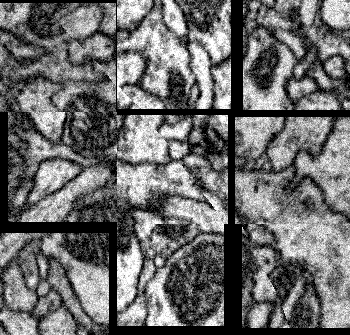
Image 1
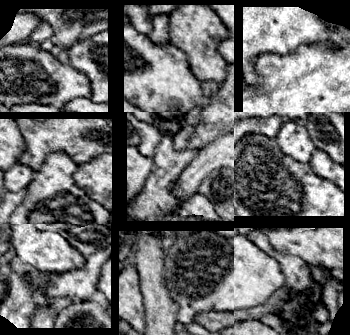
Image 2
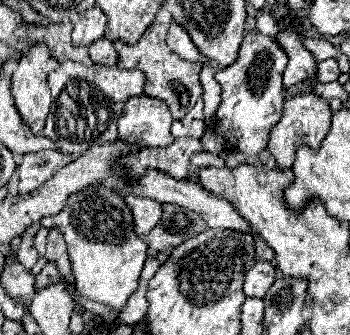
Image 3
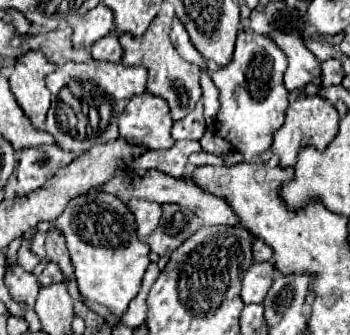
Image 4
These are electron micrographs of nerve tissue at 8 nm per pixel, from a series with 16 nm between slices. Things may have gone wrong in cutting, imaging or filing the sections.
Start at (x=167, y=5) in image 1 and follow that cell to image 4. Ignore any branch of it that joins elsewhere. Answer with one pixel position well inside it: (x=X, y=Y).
(x=179, y=34)

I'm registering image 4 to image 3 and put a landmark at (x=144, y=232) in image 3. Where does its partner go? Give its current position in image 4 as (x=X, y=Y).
(x=146, y=235)

